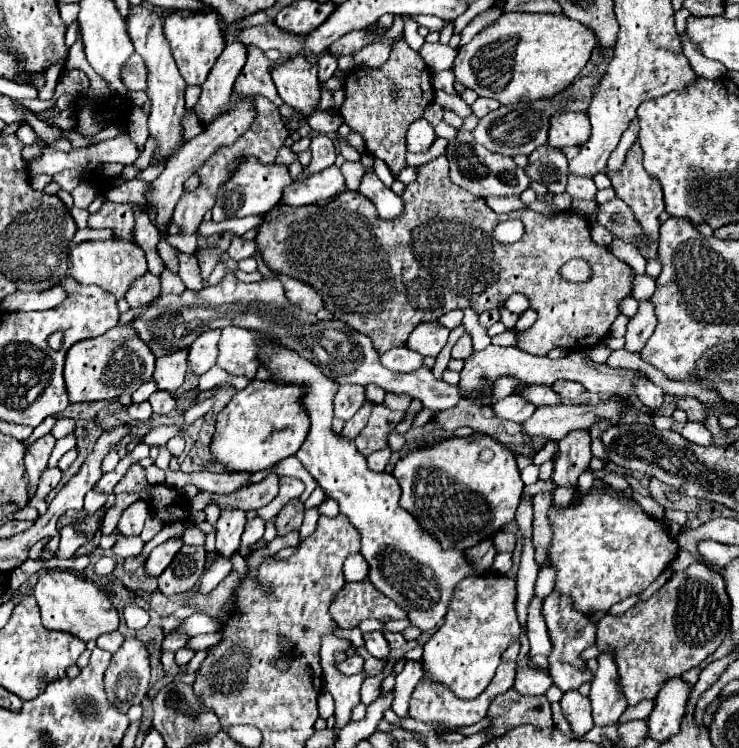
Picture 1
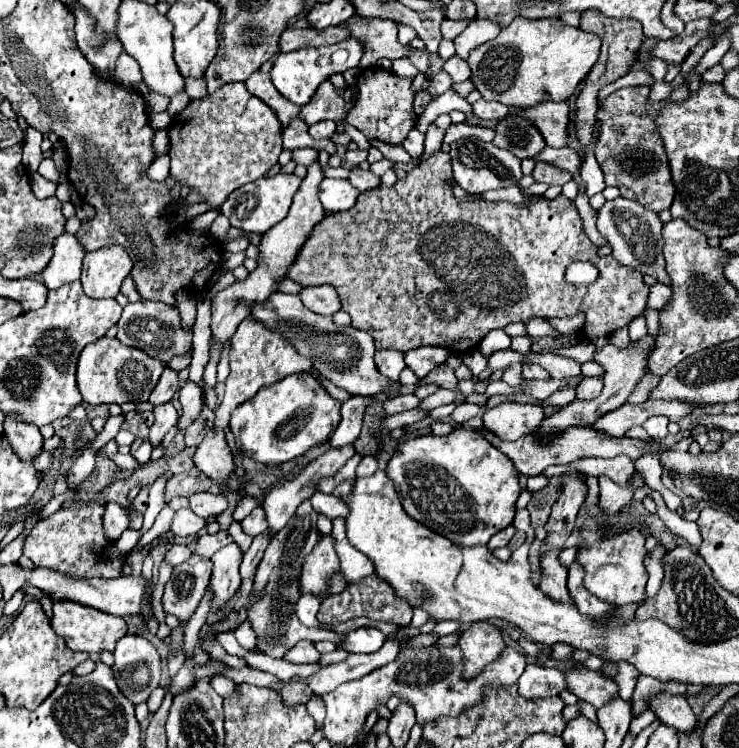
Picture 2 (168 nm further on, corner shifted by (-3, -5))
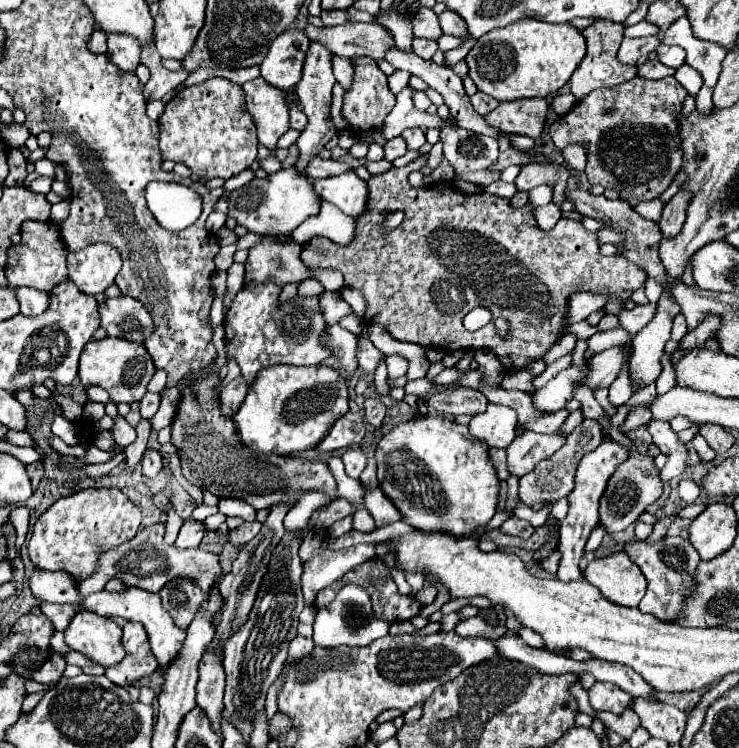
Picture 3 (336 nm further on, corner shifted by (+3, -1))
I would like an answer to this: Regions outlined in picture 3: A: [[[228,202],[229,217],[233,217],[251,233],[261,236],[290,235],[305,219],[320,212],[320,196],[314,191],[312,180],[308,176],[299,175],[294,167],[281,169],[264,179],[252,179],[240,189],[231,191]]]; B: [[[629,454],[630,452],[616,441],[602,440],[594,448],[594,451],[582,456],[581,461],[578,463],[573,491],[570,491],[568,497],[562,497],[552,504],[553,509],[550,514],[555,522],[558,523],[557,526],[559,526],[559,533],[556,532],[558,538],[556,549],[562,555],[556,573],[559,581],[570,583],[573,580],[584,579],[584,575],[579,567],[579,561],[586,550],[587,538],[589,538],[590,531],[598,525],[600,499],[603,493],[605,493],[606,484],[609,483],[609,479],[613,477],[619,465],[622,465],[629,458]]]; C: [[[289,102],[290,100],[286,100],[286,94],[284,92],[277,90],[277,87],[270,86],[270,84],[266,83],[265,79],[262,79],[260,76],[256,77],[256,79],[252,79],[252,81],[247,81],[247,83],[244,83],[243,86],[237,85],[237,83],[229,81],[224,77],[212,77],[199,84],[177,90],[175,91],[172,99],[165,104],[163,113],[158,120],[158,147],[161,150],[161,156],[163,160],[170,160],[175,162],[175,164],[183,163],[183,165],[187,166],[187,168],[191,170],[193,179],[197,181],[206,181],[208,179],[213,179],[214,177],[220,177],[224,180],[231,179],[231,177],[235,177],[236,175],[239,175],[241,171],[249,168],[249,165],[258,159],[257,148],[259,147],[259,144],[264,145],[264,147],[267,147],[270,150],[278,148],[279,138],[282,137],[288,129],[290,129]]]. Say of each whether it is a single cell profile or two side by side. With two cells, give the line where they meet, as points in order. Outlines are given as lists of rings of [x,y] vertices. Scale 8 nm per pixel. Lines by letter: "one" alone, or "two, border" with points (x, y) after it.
A: one
B: two, border (568, 497), (568, 512), (559, 523)
C: two, border (242, 86), (245, 99), (244, 107), (253, 117), (256, 125), (257, 140), (260, 143)

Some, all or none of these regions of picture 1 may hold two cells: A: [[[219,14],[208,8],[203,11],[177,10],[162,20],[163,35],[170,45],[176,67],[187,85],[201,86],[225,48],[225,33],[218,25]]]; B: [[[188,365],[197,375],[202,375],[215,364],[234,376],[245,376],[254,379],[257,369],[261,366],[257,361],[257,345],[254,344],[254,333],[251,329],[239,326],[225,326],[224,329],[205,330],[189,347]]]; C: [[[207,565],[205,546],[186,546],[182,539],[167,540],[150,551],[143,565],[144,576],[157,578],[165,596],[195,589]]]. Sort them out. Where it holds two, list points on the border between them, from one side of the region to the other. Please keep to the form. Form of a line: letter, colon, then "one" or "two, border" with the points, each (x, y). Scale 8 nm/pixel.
A: one
B: two, border (221, 329), (216, 344), (216, 363)
C: two, border (183, 544), (170, 561), (157, 578)

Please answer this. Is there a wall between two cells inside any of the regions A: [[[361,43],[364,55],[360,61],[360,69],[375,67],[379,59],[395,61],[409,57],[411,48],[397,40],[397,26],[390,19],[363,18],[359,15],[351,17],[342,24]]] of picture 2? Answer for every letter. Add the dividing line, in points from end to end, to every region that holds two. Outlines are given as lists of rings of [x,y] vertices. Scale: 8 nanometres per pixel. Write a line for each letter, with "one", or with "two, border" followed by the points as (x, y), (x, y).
A: one

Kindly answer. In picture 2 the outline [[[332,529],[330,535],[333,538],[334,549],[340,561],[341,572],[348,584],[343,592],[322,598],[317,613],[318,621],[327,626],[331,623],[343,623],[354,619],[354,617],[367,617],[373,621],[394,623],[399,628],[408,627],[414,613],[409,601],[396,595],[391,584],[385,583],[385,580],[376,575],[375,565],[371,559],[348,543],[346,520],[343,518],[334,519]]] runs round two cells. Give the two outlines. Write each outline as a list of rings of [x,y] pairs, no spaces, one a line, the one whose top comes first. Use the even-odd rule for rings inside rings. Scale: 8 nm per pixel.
[[[337,518],[333,521],[331,536],[334,549],[340,561],[341,572],[348,583],[354,583],[376,573],[375,565],[369,557],[348,543],[346,520]]]
[[[373,573],[364,579],[354,583],[348,583],[343,592],[322,598],[317,613],[317,619],[326,626],[331,623],[343,623],[354,619],[354,617],[367,617],[373,621],[386,621],[394,623],[398,627],[408,627],[413,618],[414,609],[407,599],[396,595],[391,584],[385,583],[379,575]]]

